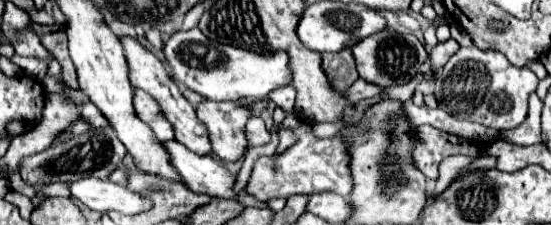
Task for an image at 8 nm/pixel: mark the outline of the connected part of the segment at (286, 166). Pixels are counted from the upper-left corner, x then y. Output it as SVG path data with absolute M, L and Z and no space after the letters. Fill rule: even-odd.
M295 113L287 115L281 127L291 127L299 137L299 141L279 157L257 159L251 173L251 181L247 185L247 193L261 201L269 201L275 197L291 197L291 195L313 195L321 191L333 191L347 197L353 189L353 179L349 169L349 149L345 137L335 135L331 139L319 139L313 133L311 121L305 121Z

